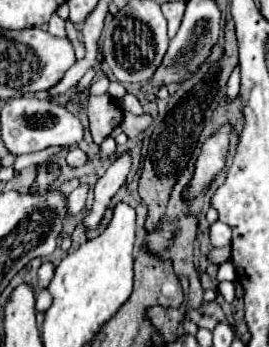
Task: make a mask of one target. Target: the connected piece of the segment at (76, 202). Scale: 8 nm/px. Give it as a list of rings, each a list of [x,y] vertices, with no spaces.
[[[81,183],[81,185],[67,197],[67,209],[69,209],[69,215],[77,215],[77,213],[85,207],[87,191],[89,191],[89,185],[87,185],[87,183]]]

